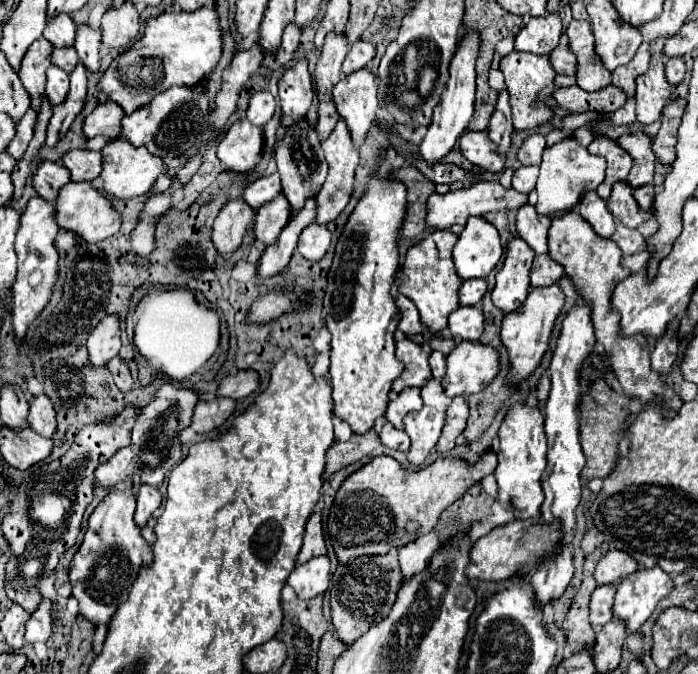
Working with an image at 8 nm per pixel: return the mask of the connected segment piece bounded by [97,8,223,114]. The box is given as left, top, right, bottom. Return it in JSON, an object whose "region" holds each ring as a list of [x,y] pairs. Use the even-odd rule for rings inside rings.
{"region":[[[201,8],[197,12],[163,12],[157,18],[149,18],[145,24],[145,32],[139,42],[135,42],[131,48],[121,52],[107,72],[99,78],[99,92],[105,94],[111,102],[119,104],[125,114],[135,112],[137,108],[149,104],[155,94],[171,88],[171,86],[197,86],[203,78],[209,76],[209,72],[215,68],[215,64],[221,58],[221,28],[219,28],[219,16],[215,8]]]}

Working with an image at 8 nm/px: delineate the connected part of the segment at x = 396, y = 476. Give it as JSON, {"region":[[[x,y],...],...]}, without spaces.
{"region":[[[489,450],[481,458],[481,462],[477,462],[475,466],[467,466],[461,458],[439,456],[433,464],[429,464],[429,466],[417,470],[417,472],[403,470],[389,456],[373,458],[371,462],[367,462],[365,466],[361,466],[359,470],[355,470],[353,474],[349,474],[343,480],[343,484],[337,490],[337,496],[331,504],[331,510],[329,510],[329,516],[327,516],[327,536],[331,540],[331,546],[335,550],[337,560],[347,562],[349,558],[355,558],[355,556],[385,554],[385,552],[391,550],[391,546],[401,548],[407,542],[413,542],[419,536],[431,532],[435,528],[441,512],[447,506],[451,506],[457,498],[461,498],[469,486],[473,486],[475,482],[479,482],[487,474],[493,474],[495,466],[497,466],[497,454],[493,450]]]}

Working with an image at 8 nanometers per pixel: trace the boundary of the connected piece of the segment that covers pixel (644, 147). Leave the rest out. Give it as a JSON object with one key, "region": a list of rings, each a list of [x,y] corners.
{"region":[[[631,132],[631,134],[619,136],[615,142],[633,158],[633,168],[627,178],[629,184],[631,186],[649,184],[653,180],[653,166],[655,166],[651,138],[643,132]]]}

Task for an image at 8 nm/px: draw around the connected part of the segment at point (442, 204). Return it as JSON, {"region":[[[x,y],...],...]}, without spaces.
{"region":[[[481,180],[477,184],[471,184],[469,188],[457,188],[447,194],[431,194],[427,200],[427,228],[431,230],[443,230],[453,224],[465,224],[469,216],[481,216],[483,212],[493,212],[493,210],[513,210],[519,208],[527,202],[527,196],[517,192],[517,190],[505,190],[499,182],[491,180]]]}

